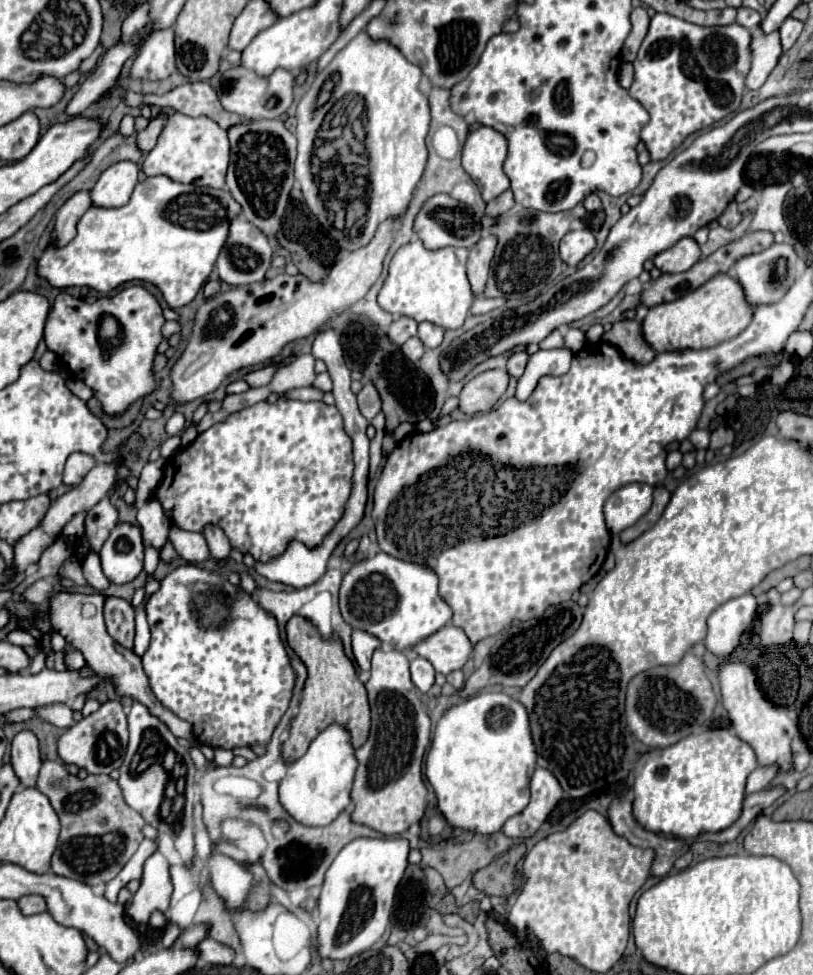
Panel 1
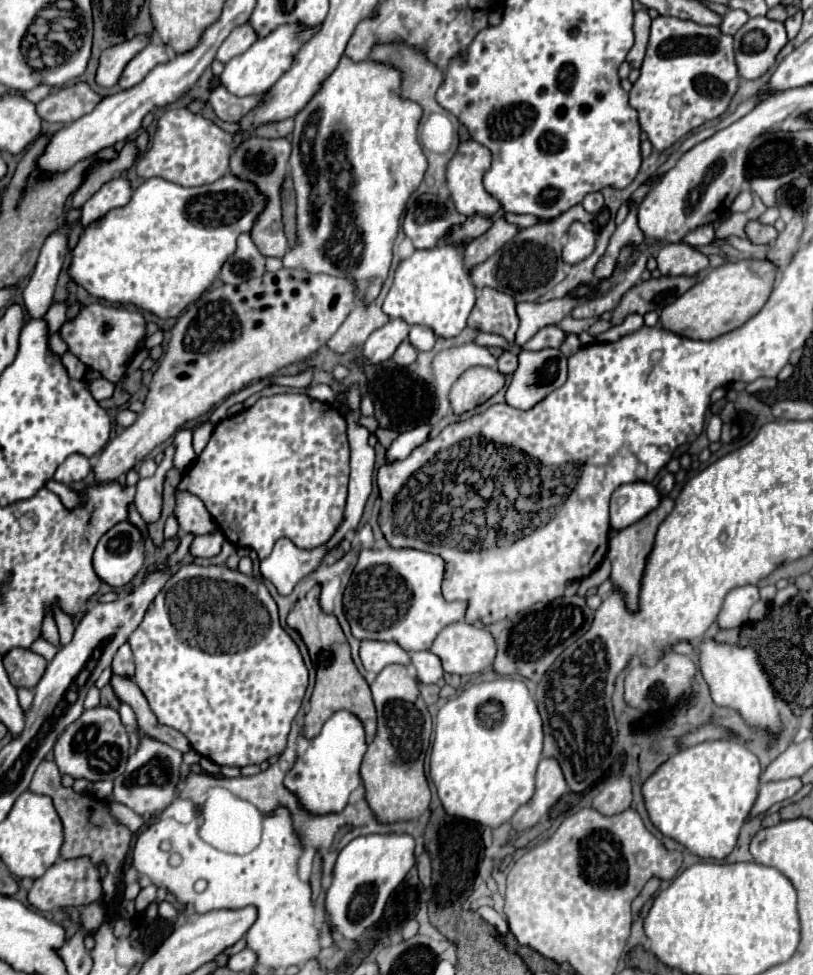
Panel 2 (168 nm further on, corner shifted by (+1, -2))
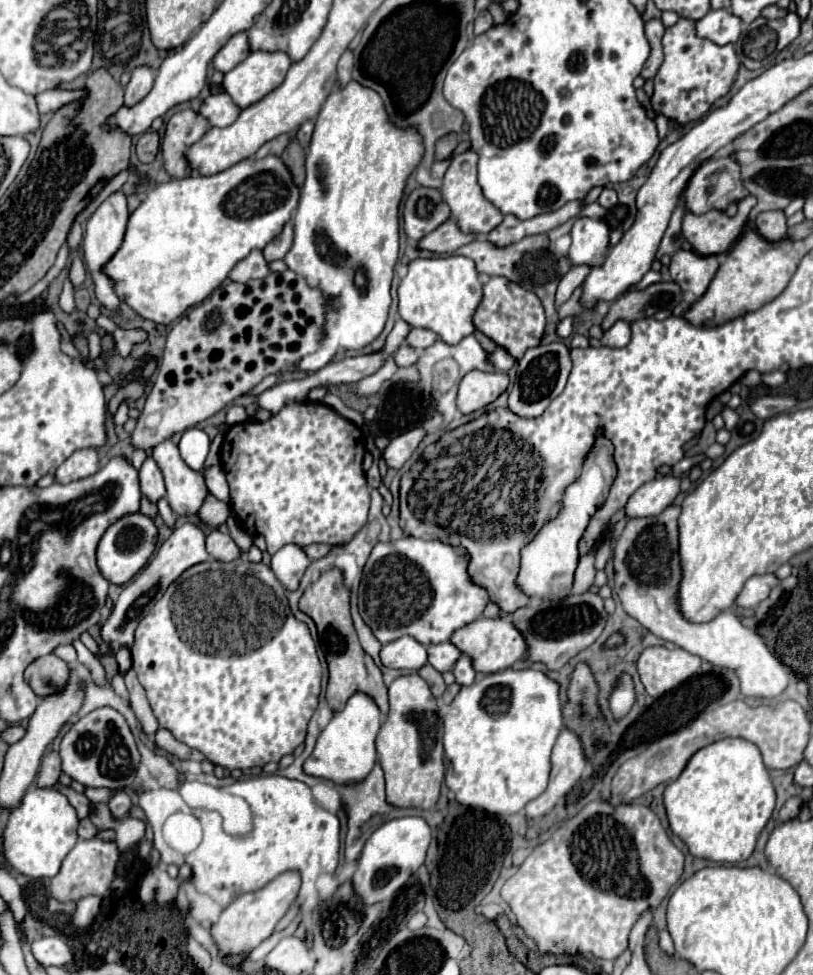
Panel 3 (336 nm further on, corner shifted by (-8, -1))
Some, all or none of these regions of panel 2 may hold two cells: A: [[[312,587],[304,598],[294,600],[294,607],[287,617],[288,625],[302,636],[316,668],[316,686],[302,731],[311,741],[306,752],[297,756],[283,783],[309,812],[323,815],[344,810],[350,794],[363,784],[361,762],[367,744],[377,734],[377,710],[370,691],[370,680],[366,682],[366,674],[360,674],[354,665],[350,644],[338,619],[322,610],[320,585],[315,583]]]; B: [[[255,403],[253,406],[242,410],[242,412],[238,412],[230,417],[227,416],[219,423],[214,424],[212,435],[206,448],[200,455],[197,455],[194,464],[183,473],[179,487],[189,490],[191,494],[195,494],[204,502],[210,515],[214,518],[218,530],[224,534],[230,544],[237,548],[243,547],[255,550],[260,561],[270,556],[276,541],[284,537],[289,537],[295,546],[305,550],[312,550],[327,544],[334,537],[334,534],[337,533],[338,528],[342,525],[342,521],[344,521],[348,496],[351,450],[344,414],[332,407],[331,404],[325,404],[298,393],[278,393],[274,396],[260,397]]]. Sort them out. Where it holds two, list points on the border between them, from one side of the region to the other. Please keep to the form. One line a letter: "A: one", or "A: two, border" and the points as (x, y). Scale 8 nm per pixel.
A: two, border (311, 739), (338, 709), (348, 709), (355, 713), (361, 721), (367, 743)
B: one

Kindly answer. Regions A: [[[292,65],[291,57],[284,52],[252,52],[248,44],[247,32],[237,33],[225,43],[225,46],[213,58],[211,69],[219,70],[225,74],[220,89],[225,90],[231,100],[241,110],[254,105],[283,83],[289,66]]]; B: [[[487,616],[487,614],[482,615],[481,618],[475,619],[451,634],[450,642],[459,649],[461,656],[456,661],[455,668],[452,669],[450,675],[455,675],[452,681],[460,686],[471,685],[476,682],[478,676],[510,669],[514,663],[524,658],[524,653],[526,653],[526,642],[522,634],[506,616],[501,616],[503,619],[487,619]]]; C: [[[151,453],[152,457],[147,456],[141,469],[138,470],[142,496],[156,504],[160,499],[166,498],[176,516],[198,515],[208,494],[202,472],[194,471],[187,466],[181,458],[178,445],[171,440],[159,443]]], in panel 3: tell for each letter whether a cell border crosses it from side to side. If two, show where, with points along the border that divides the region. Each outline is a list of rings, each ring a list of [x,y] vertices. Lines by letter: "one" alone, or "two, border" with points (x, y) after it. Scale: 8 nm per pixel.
A: two, border (252, 52), (243, 60), (240, 60), (226, 74)
B: two, border (461, 655), (464, 653), (469, 658), (473, 670), (478, 675)
C: two, border (152, 457), (163, 477), (166, 497)

